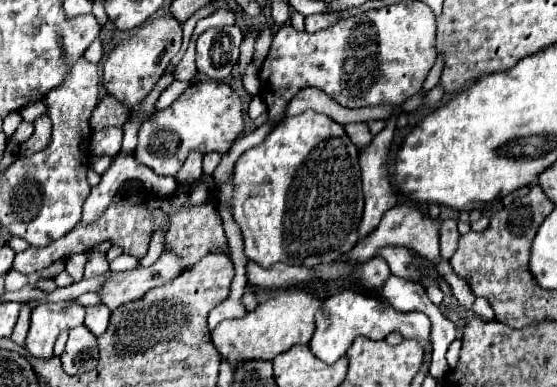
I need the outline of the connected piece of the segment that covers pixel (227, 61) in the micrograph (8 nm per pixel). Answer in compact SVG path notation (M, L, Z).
M239 26L205 30L197 40L197 70L211 80L231 76L231 70L239 60L241 40L243 32Z

